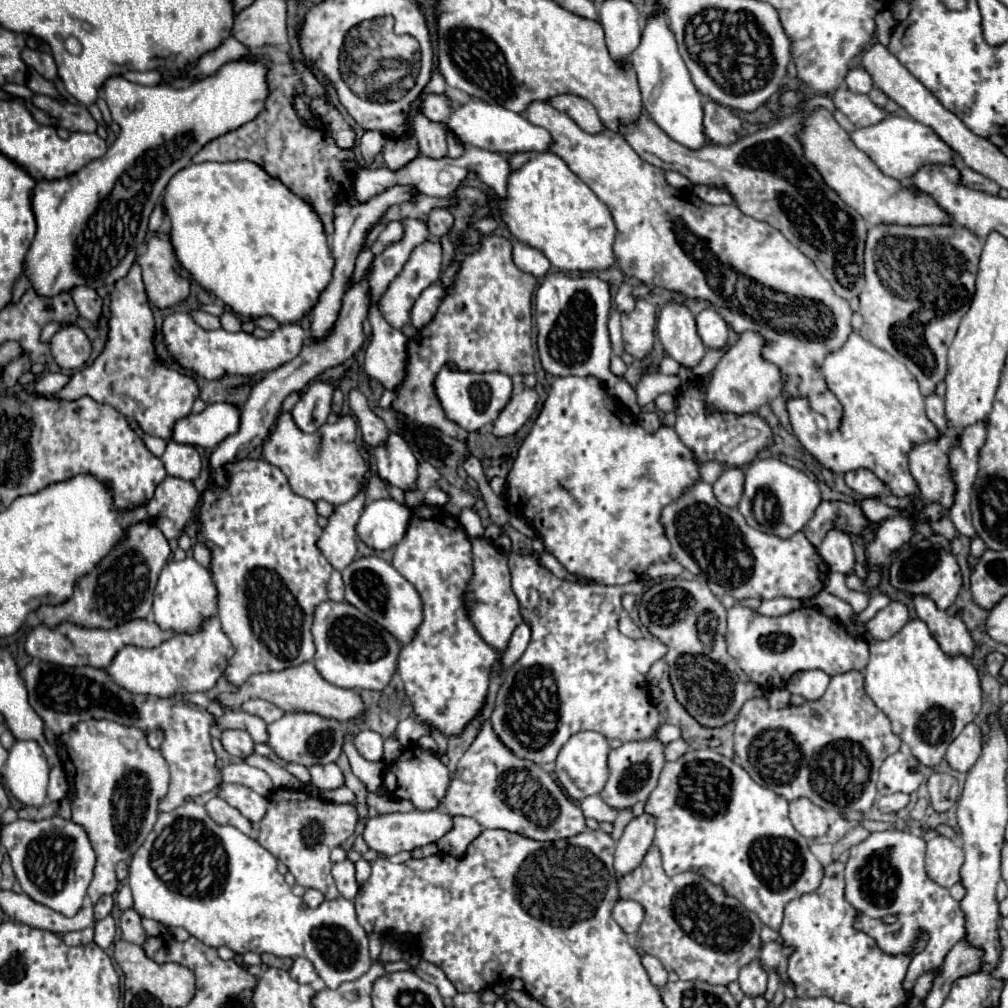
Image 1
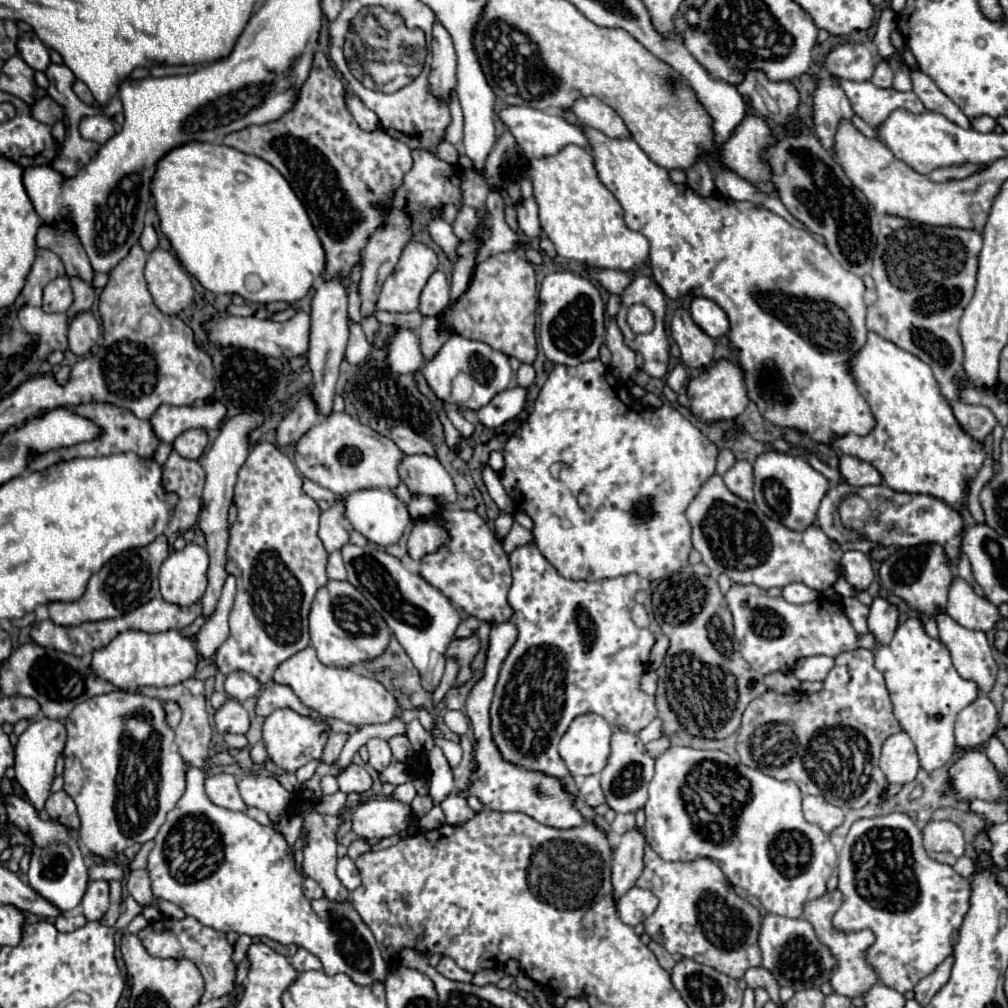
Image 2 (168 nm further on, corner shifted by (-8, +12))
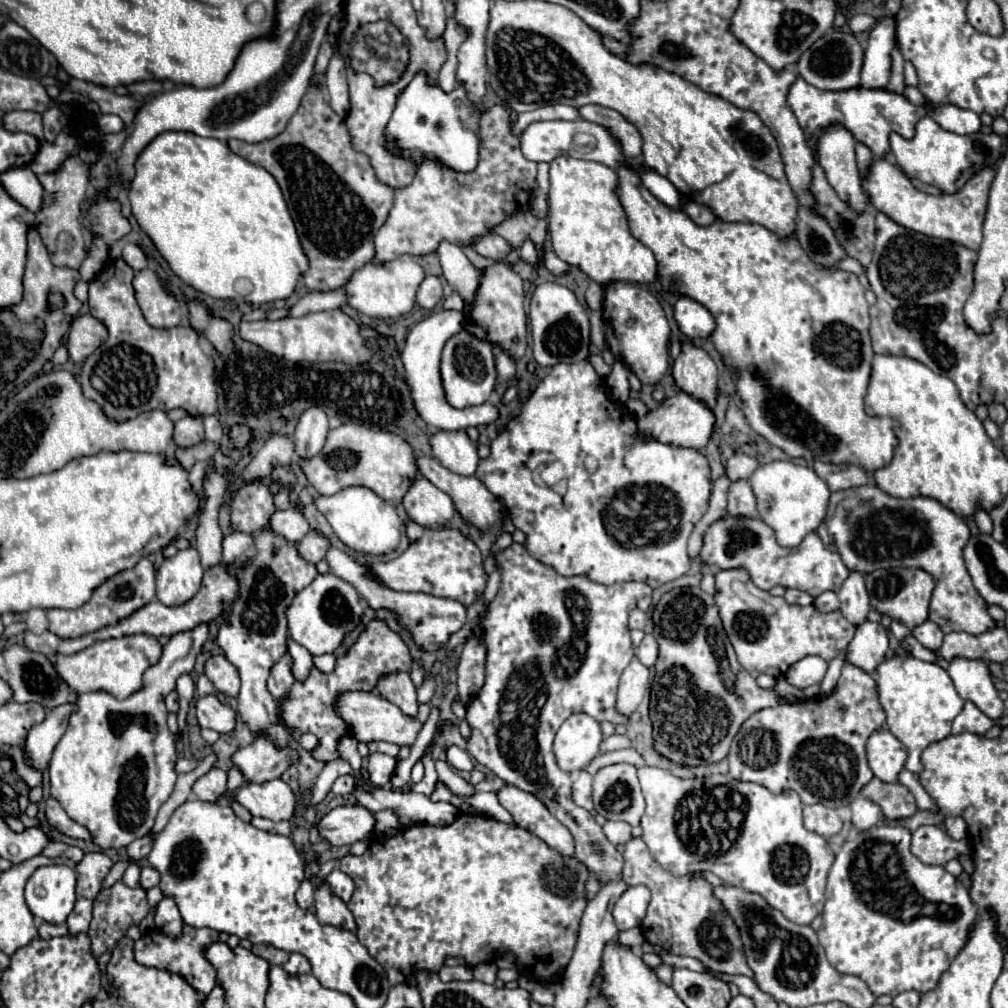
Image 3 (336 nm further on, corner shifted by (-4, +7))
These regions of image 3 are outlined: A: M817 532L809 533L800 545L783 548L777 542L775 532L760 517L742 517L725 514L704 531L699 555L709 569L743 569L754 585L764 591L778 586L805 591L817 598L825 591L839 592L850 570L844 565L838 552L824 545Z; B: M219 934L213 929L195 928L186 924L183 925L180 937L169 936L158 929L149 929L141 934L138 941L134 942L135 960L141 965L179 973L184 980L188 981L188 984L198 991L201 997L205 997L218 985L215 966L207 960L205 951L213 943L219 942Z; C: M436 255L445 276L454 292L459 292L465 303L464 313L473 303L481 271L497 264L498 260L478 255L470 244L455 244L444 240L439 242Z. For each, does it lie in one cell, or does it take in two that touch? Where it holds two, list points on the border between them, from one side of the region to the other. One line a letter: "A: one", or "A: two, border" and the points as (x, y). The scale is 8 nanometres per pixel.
A: one
B: one
C: two, border (461, 245), (460, 247), (466, 258), (480, 272)

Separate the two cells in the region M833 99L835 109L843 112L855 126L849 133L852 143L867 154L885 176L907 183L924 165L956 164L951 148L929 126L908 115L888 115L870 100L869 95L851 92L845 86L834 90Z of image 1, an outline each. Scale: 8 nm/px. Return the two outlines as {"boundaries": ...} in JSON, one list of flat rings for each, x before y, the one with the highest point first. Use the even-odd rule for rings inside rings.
{"boundaries":[[[847,87,834,90,834,107,851,120,856,128,866,128,878,124,887,113,878,108,869,95,851,92]],[[886,115,878,124,856,128,849,133,852,143,867,154,879,170,904,183,924,165,954,165,956,158,951,148,933,132,933,129,908,115]]]}

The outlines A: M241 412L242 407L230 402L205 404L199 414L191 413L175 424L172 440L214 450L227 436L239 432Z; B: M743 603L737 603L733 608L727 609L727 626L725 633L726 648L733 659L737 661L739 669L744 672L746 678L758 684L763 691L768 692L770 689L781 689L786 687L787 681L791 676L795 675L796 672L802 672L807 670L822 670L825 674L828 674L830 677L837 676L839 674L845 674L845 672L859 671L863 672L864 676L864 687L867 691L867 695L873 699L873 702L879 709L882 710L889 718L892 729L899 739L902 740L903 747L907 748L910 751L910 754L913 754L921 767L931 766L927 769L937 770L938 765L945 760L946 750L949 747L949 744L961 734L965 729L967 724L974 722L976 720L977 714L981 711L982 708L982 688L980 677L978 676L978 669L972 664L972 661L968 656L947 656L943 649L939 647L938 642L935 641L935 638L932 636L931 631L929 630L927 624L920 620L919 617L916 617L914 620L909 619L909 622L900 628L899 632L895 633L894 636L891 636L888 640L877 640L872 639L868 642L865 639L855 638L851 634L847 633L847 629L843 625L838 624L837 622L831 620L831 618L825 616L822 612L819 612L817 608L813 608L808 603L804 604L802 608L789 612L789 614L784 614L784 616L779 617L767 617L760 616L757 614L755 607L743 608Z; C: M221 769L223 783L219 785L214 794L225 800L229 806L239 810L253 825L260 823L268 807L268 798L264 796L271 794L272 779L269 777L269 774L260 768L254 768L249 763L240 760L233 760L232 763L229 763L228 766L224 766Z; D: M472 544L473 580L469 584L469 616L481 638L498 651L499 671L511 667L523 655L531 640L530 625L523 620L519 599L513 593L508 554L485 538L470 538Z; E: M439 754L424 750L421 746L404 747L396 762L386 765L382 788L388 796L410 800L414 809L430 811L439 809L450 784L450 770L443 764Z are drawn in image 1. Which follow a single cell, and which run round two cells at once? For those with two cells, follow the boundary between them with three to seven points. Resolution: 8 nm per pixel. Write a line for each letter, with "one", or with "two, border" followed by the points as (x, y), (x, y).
A: one
B: two, border (869, 642), (869, 658), (863, 671)
C: two, border (223, 783), (240, 783), (263, 796)
D: two, border (523, 622), (512, 632), (506, 649), (499, 654)
E: one

